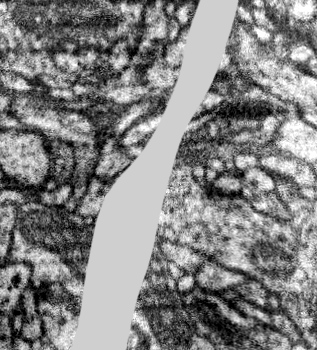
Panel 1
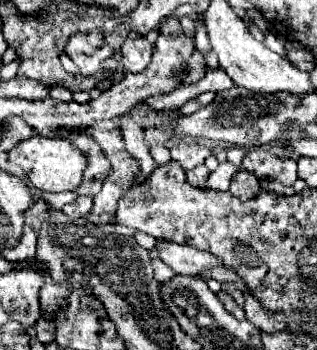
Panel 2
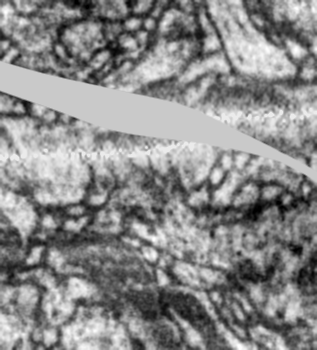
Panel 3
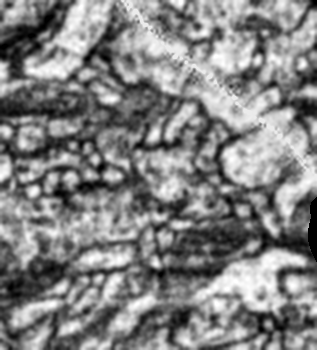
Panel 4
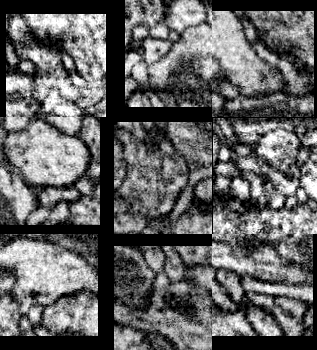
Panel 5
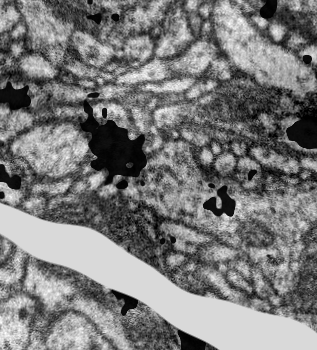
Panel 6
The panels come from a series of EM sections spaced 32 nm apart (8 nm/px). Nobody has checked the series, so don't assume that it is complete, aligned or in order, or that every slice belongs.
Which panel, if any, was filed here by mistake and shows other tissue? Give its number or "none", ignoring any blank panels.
none

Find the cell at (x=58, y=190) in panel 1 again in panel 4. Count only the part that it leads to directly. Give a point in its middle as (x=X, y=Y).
(x=242, y=210)

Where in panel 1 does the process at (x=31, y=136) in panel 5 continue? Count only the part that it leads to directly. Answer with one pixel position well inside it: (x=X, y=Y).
(x=22, y=156)

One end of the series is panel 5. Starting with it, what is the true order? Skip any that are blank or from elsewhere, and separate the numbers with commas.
5, 4, 3, 2, 6, 1

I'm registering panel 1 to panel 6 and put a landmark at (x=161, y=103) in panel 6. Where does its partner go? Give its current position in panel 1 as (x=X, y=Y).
(x=139, y=117)

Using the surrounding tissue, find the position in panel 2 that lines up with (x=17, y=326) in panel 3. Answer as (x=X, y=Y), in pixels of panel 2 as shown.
(x=12, y=318)

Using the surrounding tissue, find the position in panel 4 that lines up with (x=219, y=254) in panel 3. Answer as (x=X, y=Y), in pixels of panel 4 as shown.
(x=93, y=230)

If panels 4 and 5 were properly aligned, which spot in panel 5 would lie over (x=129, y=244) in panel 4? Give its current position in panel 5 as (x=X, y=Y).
(x=189, y=263)

